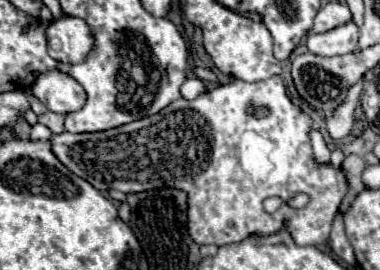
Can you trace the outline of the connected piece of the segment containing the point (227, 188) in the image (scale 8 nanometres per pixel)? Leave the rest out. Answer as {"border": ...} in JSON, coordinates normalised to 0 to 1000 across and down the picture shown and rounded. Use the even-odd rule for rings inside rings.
{"border":[[[716,281],[668,311],[611,296],[605,311],[526,348],[516,370],[458,370],[405,430],[247,496],[163,489],[132,526],[153,593],[263,711],[300,696],[337,719],[426,689],[484,704],[495,719],[495,867],[516,904],[589,911],[632,896],[658,867],[721,867],[747,837],[753,815],[758,859],[784,911],[842,911],[868,881],[874,815],[916,711],[916,674],[900,622],[837,607],[826,593],[811,504],[816,474],[821,444],[763,378],[737,281]],[[689,393],[705,400],[705,430],[658,430],[658,400]],[[784,711],[805,711],[816,726],[811,763],[795,778],[768,778],[747,756],[726,785],[705,793],[689,770],[689,748],[711,726],[737,726],[753,741]]]}

